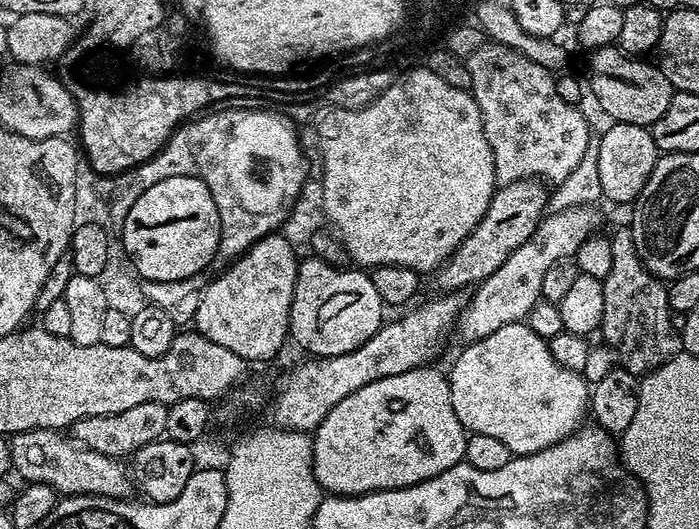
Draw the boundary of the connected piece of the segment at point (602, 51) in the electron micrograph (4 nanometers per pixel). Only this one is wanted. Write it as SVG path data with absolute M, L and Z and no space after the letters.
M616 46L595 49L591 56L592 69L588 72L586 84L591 99L593 96L600 103L600 108L609 116L609 121L650 126L662 118L666 106L670 106L674 91L662 69L655 63L647 64L647 59L630 56Z

